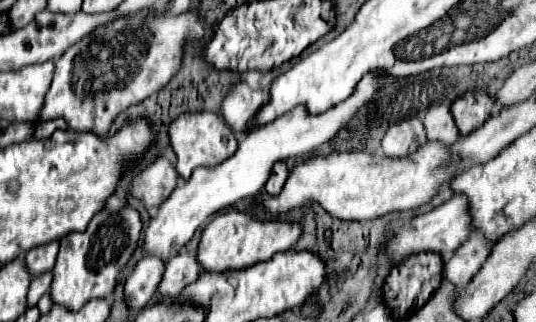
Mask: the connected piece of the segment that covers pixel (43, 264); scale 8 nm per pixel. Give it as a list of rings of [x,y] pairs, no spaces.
[[[54,240],[54,242],[50,242],[50,244],[36,246],[36,248],[28,250],[26,256],[24,256],[24,262],[26,262],[26,266],[28,266],[30,276],[40,276],[40,274],[52,270],[54,264],[56,264],[58,248],[60,248],[60,242]]]

